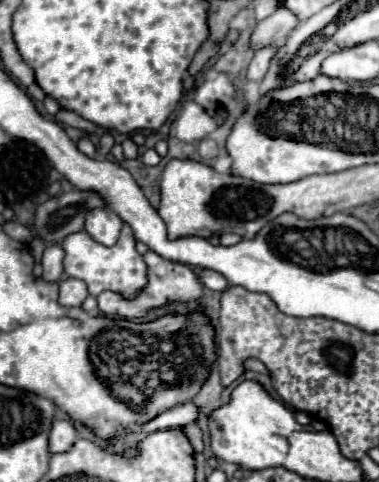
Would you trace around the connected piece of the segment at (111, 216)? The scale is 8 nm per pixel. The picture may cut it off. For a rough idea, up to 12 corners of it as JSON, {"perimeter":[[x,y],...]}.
{"perimeter":[[92,210],[84,230],[102,246],[114,246],[122,220],[112,210]]}

